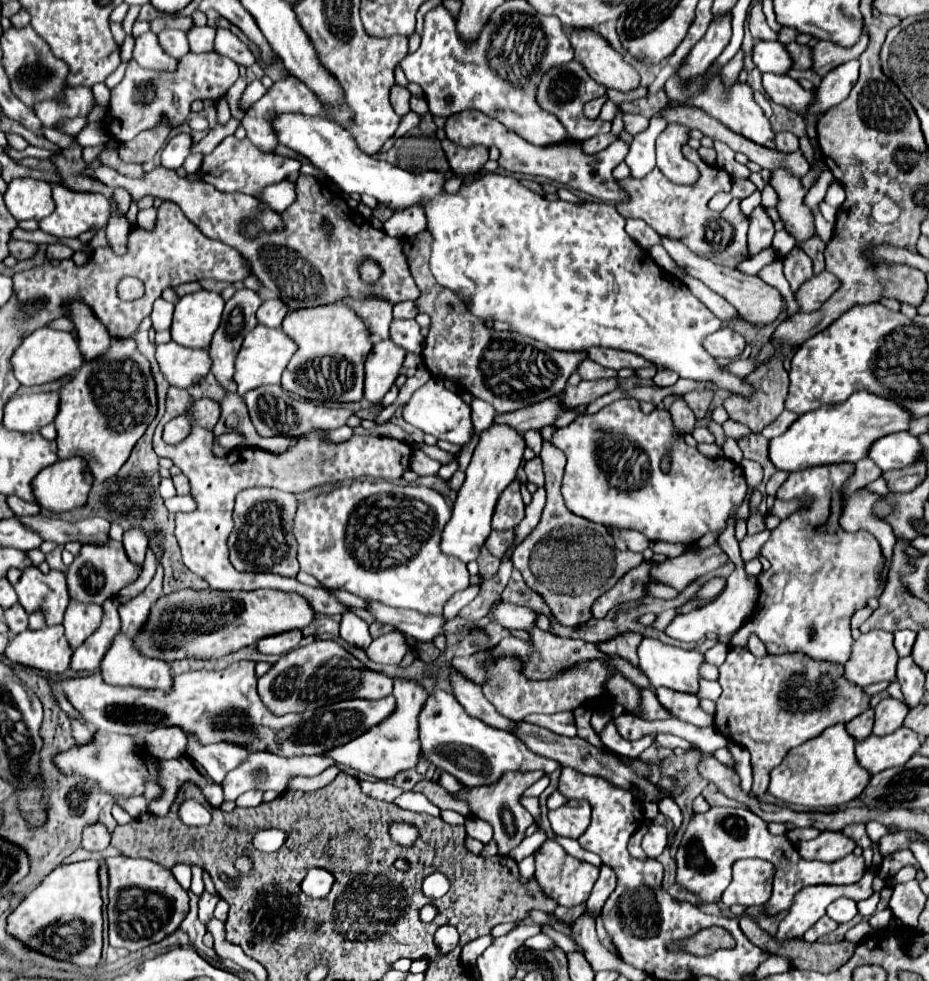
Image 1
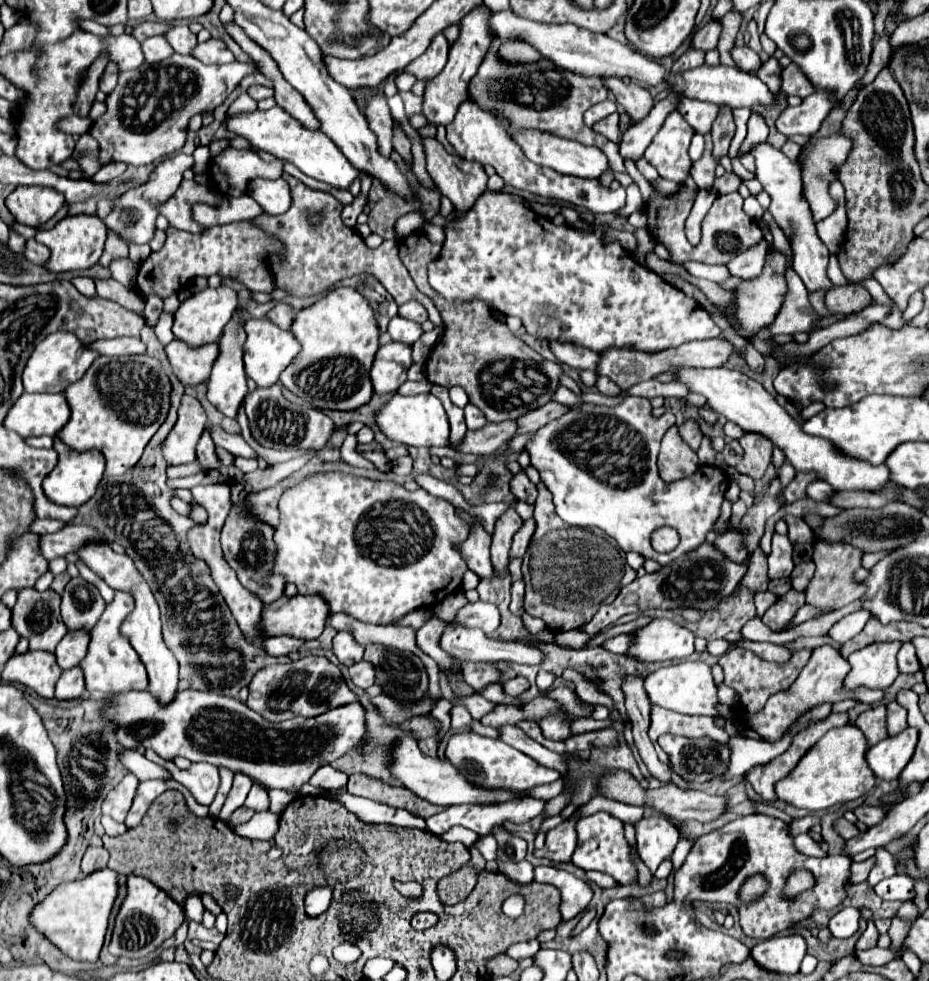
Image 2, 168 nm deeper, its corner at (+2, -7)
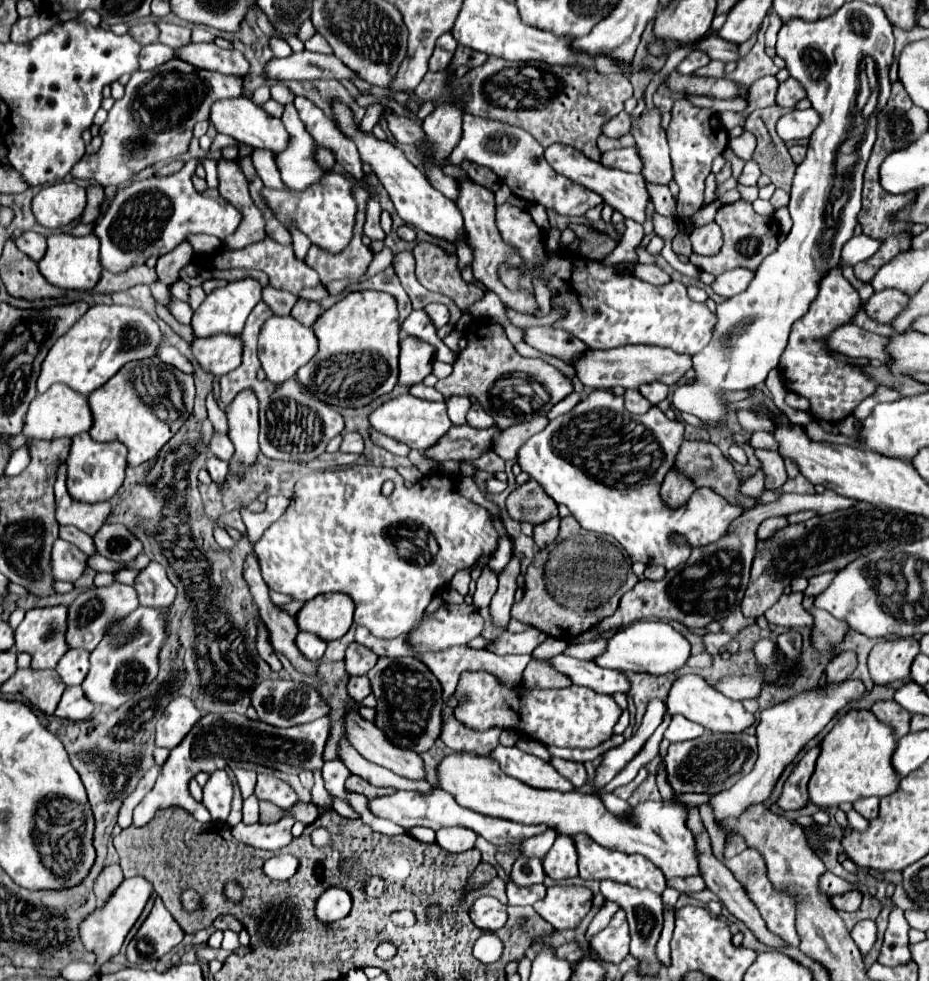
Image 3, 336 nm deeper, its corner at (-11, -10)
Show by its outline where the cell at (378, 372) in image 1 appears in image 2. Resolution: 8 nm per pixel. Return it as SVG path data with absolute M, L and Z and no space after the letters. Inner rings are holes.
M404 342L382 344L374 366L372 366L372 384L376 394L394 394L404 382L406 372L412 364L412 346Z

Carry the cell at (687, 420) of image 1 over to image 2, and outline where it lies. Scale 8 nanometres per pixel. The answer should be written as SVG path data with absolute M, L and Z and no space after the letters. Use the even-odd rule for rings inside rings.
M672 426L662 438L662 448L660 448L660 456L658 456L660 478L664 482L674 482L674 480L694 474L694 470L698 470L698 466L700 466L700 462L698 462L696 452L692 452L690 446L686 446L686 442L682 442L678 428Z

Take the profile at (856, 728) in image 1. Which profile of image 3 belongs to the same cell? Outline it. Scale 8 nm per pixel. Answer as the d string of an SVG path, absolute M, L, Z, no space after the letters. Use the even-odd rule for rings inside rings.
M879 701L879 703L873 705L871 711L877 715L877 719L881 723L891 727L895 739L901 739L903 735L909 733L911 713L907 713L899 703L895 703L895 701Z

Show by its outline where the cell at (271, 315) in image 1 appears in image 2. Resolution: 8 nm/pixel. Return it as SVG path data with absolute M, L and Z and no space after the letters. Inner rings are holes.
M278 302L278 304L268 312L268 316L266 316L266 318L270 318L276 326L280 326L280 328L288 330L288 328L292 326L292 322L294 322L294 310L292 310L292 306L290 306L290 304Z

